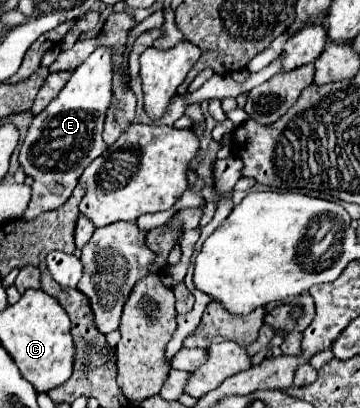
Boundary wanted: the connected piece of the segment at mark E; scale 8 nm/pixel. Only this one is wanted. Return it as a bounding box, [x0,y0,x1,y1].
[18,47,112,219]

